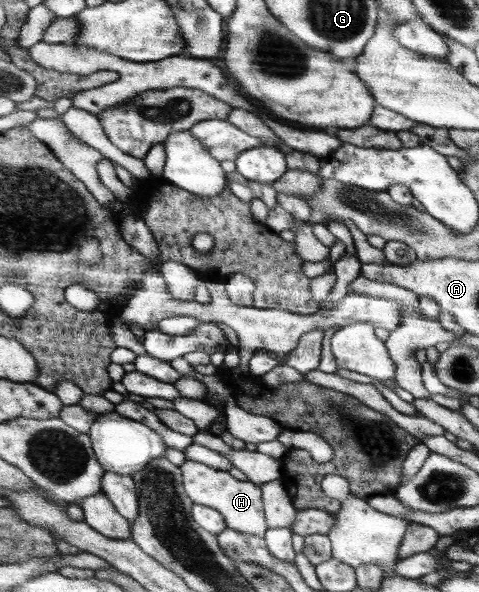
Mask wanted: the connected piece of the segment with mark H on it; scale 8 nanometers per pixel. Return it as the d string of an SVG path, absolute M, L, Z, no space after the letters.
M185 461L181 464L181 469L186 494L194 503L218 510L226 519L226 525L239 534L265 537L268 529L263 512L262 492L254 482L238 480L229 471L219 470L202 462Z

